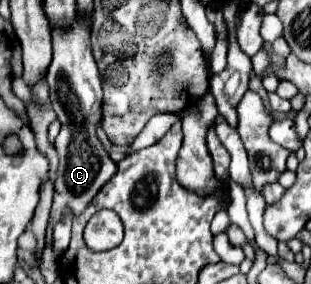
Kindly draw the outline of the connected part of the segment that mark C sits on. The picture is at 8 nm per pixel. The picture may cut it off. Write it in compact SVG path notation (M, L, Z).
M75 22L73 30L53 32L53 60L47 70L47 84L53 110L61 122L61 132L55 138L55 146L59 152L59 170L51 208L51 224L47 228L47 250L41 260L57 260L51 248L51 228L61 218L61 212L65 208L71 208L73 214L81 214L99 192L99 188L117 172L117 164L109 158L97 138L97 128L101 126L103 90L97 64L91 54L87 26Z

